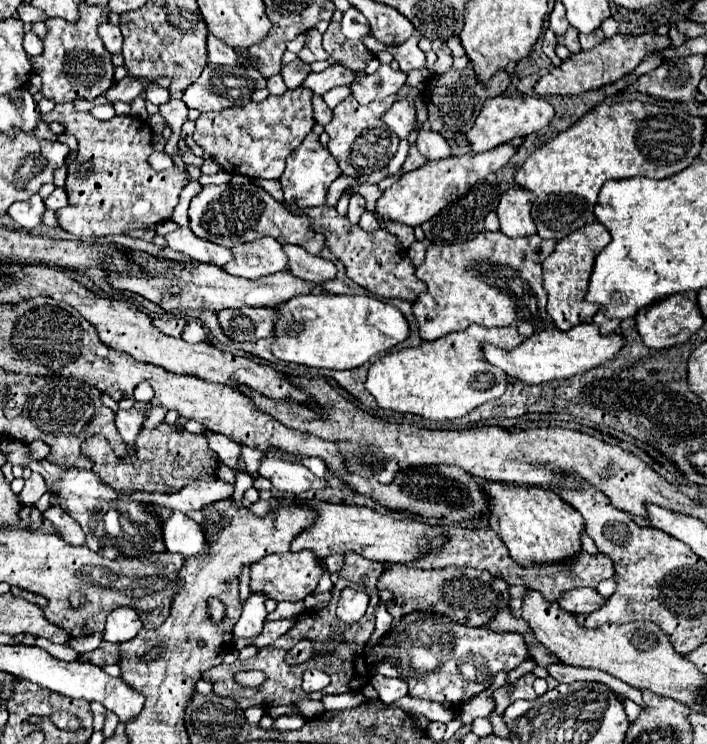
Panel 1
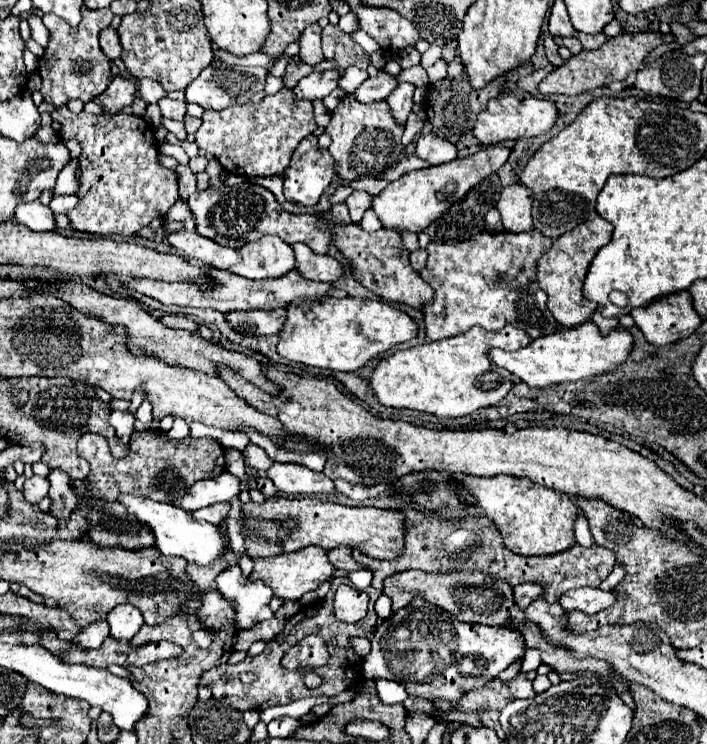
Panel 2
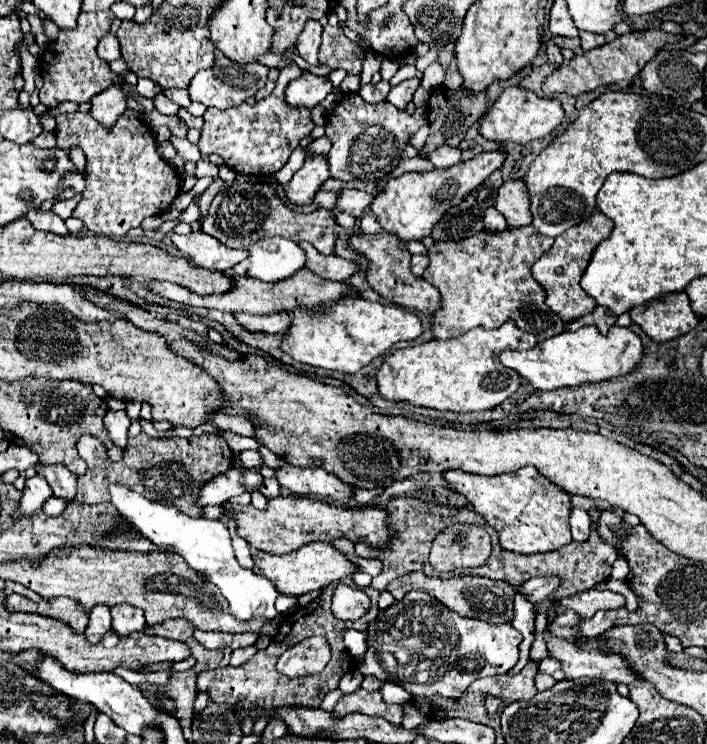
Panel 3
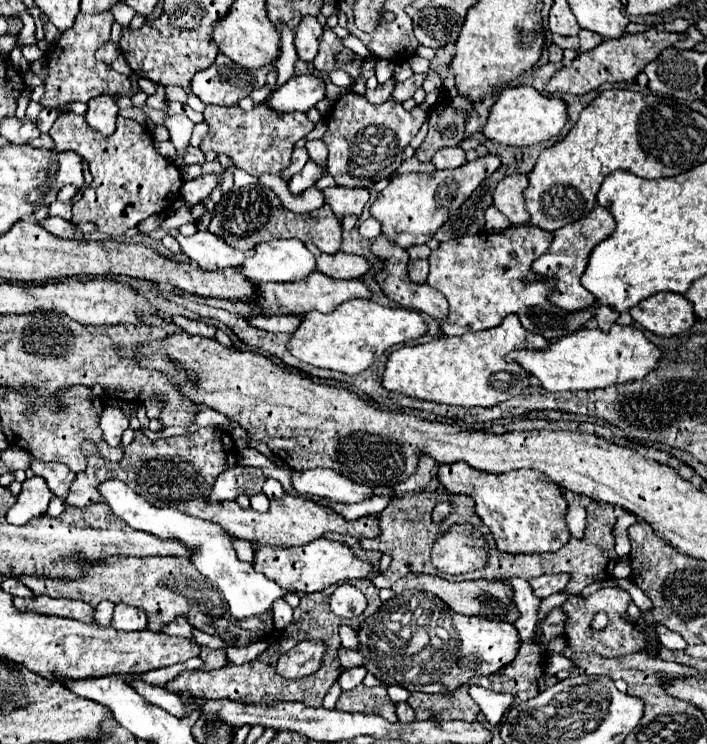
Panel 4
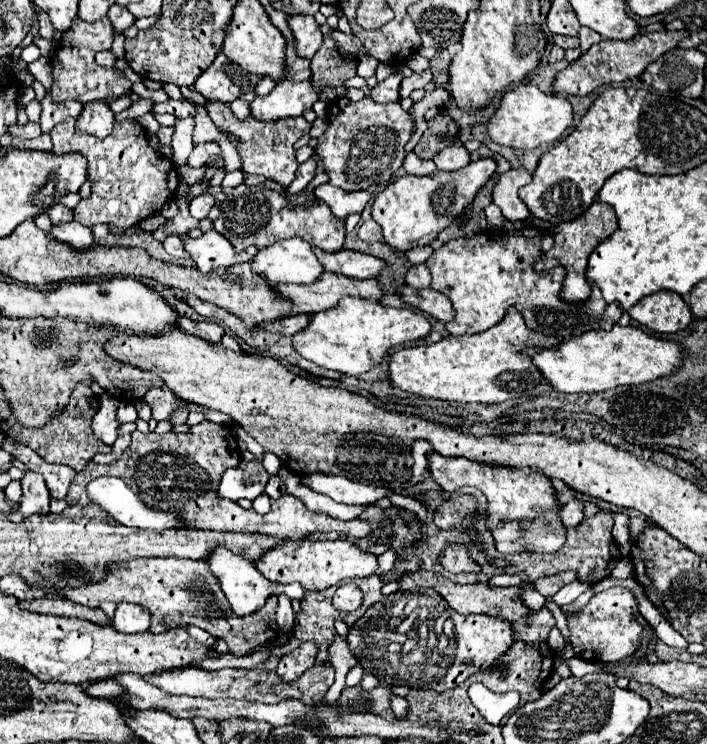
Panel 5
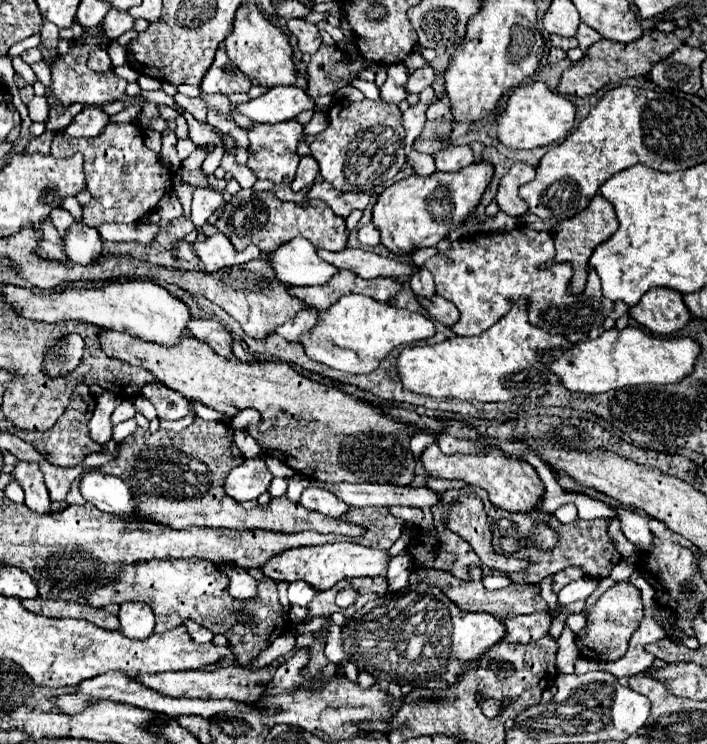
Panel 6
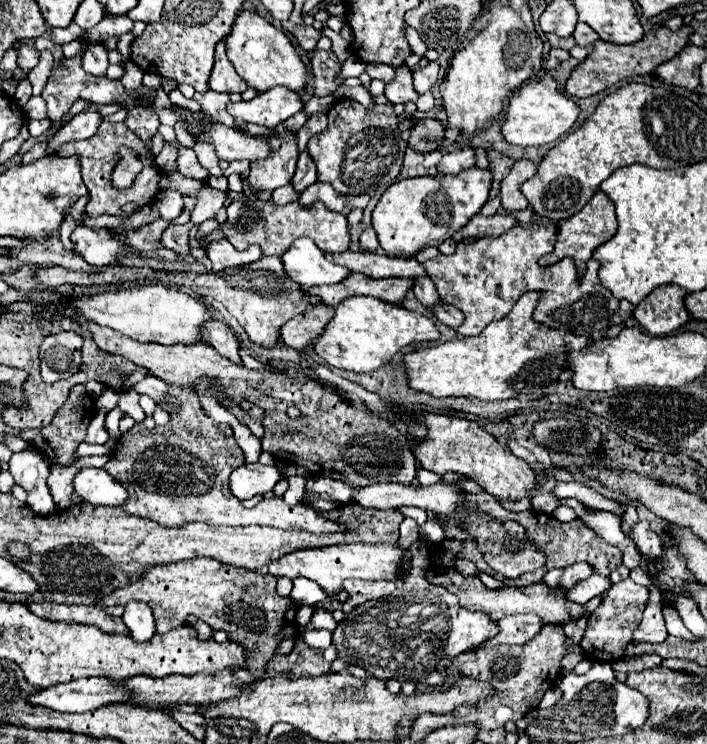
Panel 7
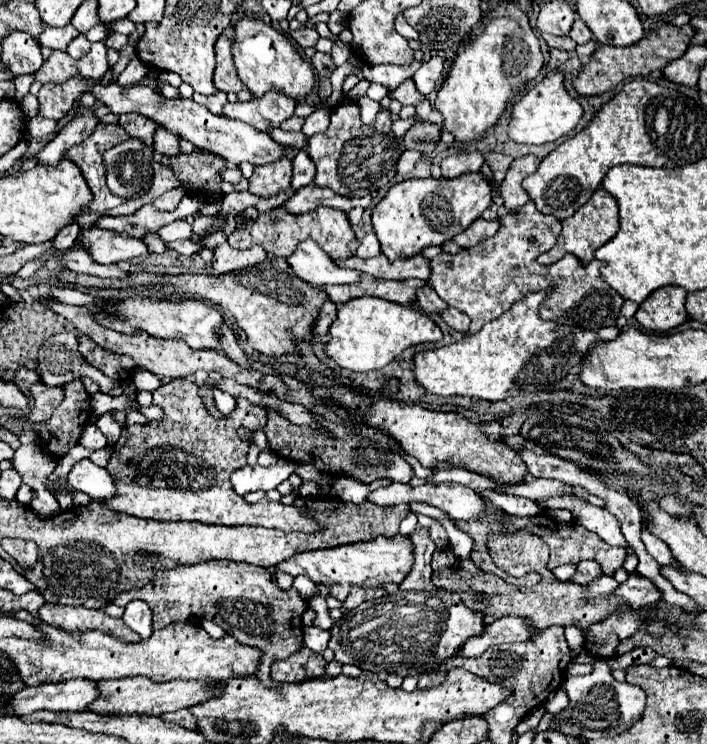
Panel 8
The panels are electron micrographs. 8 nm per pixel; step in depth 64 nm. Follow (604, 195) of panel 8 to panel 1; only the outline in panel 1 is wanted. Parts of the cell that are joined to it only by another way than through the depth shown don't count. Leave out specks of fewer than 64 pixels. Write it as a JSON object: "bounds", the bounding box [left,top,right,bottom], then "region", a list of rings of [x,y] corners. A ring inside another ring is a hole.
{"bounds":[544,222,610,330],"region":[[[600,222],[586,224],[580,230],[566,236],[564,240],[560,240],[556,244],[556,250],[544,260],[544,290],[548,292],[546,310],[556,328],[568,330],[574,324],[592,322],[592,316],[598,312],[598,306],[586,302],[584,296],[588,290],[594,260],[602,252],[602,248],[608,246],[608,242],[610,242],[610,232]]]}

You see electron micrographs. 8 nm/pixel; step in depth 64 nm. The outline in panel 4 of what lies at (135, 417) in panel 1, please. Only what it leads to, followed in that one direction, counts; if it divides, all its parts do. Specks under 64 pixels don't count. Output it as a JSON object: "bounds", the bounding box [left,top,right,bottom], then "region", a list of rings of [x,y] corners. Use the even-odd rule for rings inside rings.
{"bounds":[100,404,130,446],"region":[[[106,404],[104,414],[100,416],[100,426],[102,426],[102,432],[104,432],[104,440],[110,446],[120,446],[122,432],[128,428],[128,424],[130,422],[120,408],[112,408],[112,406]]]}

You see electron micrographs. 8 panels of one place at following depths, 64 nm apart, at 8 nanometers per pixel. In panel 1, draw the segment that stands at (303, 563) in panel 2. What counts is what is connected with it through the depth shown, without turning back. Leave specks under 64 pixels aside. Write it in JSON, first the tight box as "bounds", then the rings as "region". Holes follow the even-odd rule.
{"bounds":[250,550,324,602],"region":[[[308,550],[272,554],[272,556],[264,556],[256,564],[252,564],[252,568],[250,568],[250,590],[252,592],[264,592],[264,596],[268,596],[276,602],[280,602],[280,600],[298,602],[298,600],[304,600],[308,594],[314,592],[322,574],[324,574],[324,570],[318,564],[318,558]]]}

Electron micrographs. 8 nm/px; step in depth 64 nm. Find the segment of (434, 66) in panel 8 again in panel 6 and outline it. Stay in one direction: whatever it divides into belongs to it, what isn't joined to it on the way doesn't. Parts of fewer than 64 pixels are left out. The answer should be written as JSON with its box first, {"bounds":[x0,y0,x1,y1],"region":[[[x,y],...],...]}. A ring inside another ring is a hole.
{"bounds":[406,66,434,92],"region":[[[424,66],[420,70],[414,70],[406,82],[406,92],[422,92],[426,86],[434,82],[434,70],[430,66]]]}

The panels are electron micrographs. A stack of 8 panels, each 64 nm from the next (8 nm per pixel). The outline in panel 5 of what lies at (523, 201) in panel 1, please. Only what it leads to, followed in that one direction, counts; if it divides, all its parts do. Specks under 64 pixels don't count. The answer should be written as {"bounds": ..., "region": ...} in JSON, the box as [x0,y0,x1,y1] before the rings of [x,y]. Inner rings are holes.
{"bounds":[492,170,532,222],"region":[[[508,170],[506,174],[500,176],[492,200],[494,204],[502,210],[502,214],[510,220],[510,222],[522,222],[530,216],[526,204],[518,198],[518,190],[522,186],[526,186],[532,180],[532,174],[526,170]]]}

